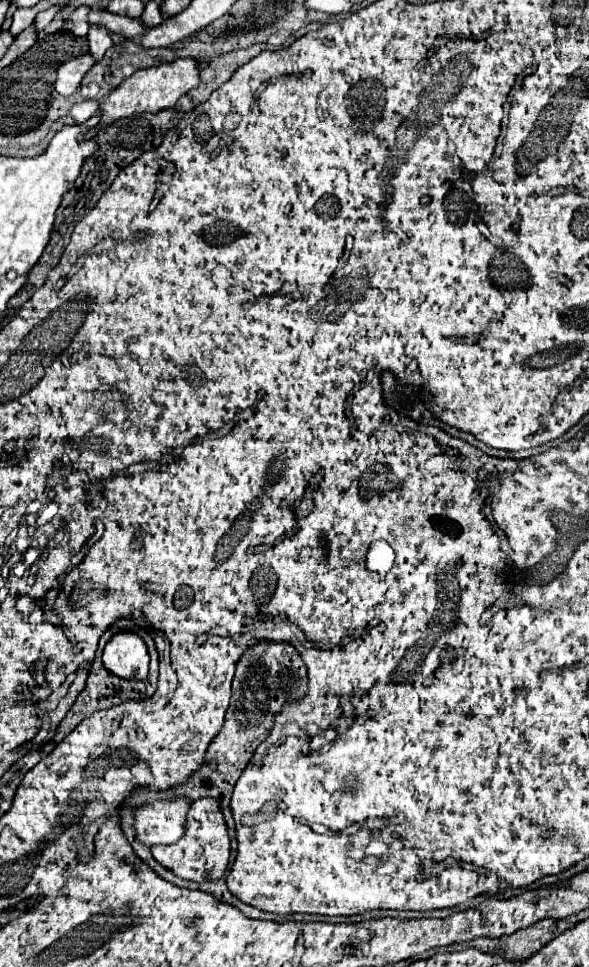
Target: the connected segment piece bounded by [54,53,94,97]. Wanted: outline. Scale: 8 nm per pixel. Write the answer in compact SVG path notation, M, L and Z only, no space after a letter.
M84 53L84 55L80 55L80 57L76 57L76 59L70 59L70 61L62 63L62 65L58 67L58 79L56 79L54 89L56 89L60 95L64 95L64 97L72 95L72 93L78 89L82 77L86 75L86 71L88 71L92 65L94 65L94 57L92 57L90 53Z

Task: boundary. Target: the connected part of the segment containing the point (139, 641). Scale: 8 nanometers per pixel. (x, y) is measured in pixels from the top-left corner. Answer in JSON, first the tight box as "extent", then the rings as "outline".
{"extent":[104,631,148,679],"outline":[[[120,631],[104,647],[104,667],[124,679],[146,679],[148,647],[138,633]]]}

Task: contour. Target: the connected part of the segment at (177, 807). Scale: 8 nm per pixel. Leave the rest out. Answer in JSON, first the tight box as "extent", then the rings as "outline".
{"extent":[134,795,192,845],"outline":[[[186,795],[172,797],[168,801],[158,799],[144,803],[134,809],[134,829],[140,843],[154,845],[172,845],[182,839],[186,833],[186,815],[190,811],[192,799]]]}

